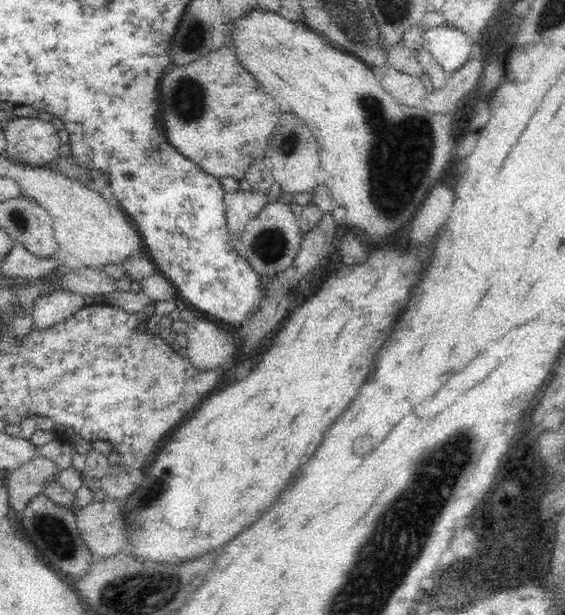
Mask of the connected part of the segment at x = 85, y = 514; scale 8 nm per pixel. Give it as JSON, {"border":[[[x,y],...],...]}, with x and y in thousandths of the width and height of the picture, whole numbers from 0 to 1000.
{"border":[[[189,808],[179,816],[165,815],[133,831],[133,850],[140,873],[168,911],[198,906],[225,886],[218,816]]]}

